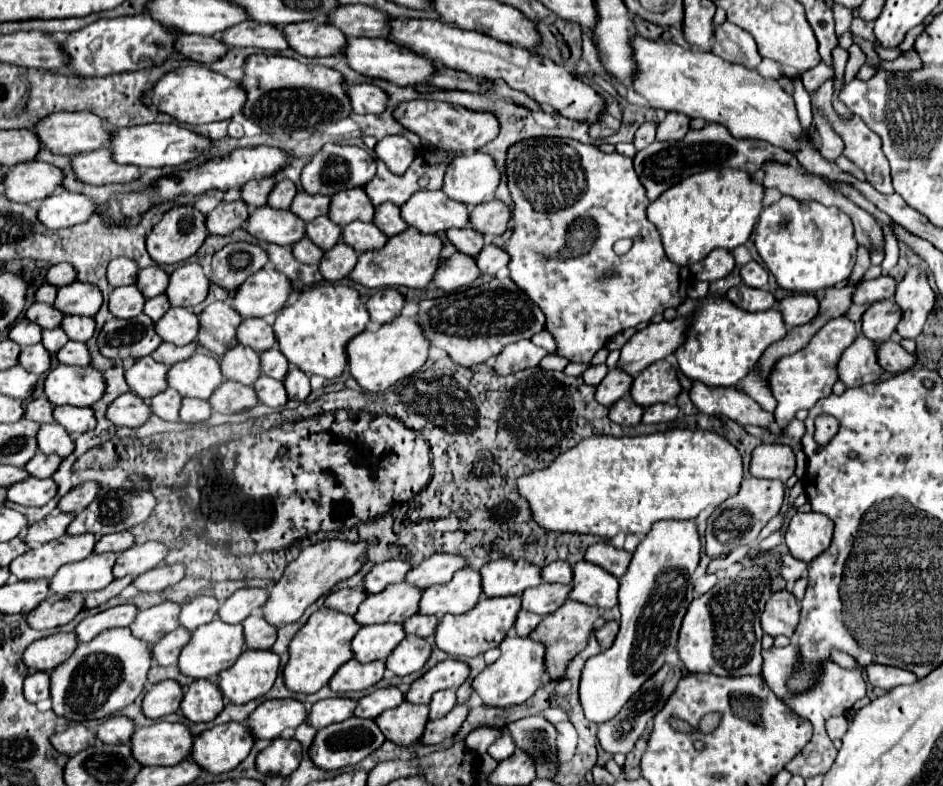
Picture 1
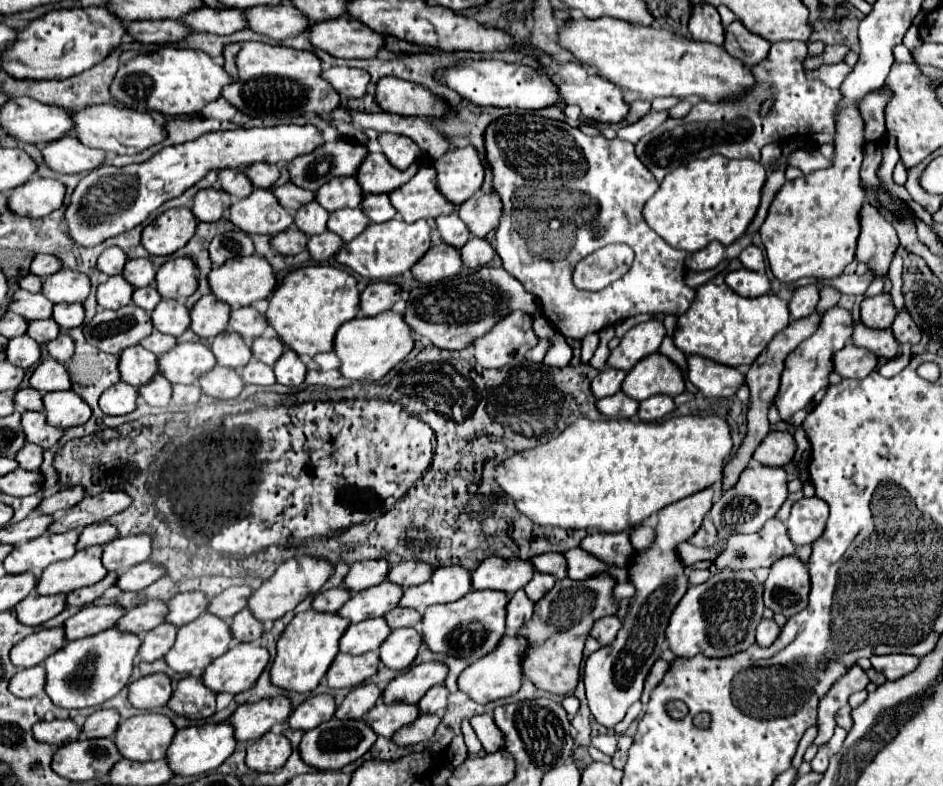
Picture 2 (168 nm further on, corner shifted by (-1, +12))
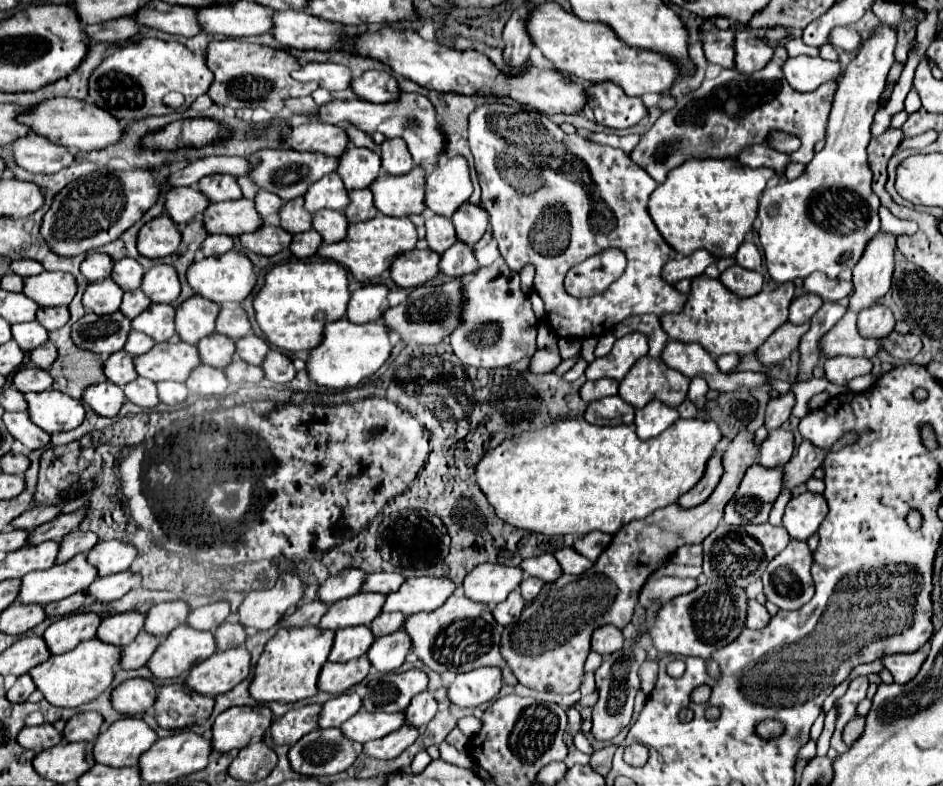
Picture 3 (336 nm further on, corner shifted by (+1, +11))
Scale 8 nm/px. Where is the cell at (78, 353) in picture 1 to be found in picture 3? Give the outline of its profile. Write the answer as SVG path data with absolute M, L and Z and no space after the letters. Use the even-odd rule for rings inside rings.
M46 341L44 345L40 345L38 349L34 349L30 353L30 359L34 361L34 365L38 365L42 369L50 369L52 363L56 361L56 357L58 357L58 349L50 341Z

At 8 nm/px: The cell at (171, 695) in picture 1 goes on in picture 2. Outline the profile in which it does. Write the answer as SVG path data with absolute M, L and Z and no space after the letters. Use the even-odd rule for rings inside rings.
M150 674L130 684L128 700L138 710L152 710L164 706L172 696L170 678L166 674Z

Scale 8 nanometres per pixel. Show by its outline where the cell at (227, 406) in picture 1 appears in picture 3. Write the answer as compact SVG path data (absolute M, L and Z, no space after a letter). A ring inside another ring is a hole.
M200 365L198 369L194 369L192 377L188 377L186 381L186 387L192 393L204 395L204 397L222 397L228 385L230 381L224 375L224 371L208 365Z

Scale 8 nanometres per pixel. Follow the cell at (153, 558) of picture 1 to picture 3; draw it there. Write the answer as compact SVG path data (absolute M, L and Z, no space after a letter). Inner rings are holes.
M100 541L88 553L88 563L98 569L98 575L114 575L120 571L130 569L132 561L136 559L136 547L124 541Z

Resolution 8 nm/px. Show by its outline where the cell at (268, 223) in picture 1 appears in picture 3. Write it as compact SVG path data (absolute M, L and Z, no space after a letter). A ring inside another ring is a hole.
M252 199L210 203L204 211L204 223L208 233L224 233L230 237L254 233L264 225Z

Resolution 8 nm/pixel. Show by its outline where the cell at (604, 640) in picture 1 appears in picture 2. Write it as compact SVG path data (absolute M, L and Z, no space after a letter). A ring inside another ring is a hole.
M606 616L602 620L596 620L596 624L594 624L590 634L602 646L608 646L608 644L612 644L616 640L616 634L618 634L620 626L622 626L622 622L618 620L618 616Z

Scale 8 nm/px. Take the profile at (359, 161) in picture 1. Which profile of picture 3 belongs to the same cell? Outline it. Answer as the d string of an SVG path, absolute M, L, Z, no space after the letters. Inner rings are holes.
M260 149L250 157L250 161L256 165L254 171L250 173L250 179L260 189L266 189L266 191L276 193L278 197L284 197L284 201L304 195L310 183L336 171L340 165L338 157L328 157L324 153L300 153L292 149Z

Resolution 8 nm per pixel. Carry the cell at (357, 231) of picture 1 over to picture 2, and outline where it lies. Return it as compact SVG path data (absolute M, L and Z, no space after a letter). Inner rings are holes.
M342 208L334 210L328 218L326 228L342 238L342 242L350 242L354 236L362 234L364 228L370 224L368 216L360 208Z

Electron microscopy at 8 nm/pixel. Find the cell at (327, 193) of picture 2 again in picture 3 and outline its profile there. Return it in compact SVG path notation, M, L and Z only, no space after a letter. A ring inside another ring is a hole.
M330 173L328 177L322 177L320 181L316 181L316 185L310 185L304 199L306 199L306 209L310 213L316 213L326 207L344 211L350 205L348 191L346 191L340 175L336 175L336 173Z

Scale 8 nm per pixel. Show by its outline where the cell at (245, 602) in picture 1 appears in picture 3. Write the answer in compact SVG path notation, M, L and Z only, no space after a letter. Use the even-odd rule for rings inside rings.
M216 601L216 603L194 609L188 615L188 625L192 625L194 629L200 629L200 631L214 631L218 625L222 625L226 621L228 615L230 615L230 603Z

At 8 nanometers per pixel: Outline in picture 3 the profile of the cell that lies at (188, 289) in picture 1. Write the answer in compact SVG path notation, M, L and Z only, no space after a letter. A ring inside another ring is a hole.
M156 263L150 271L146 271L142 291L150 297L152 303L174 303L182 291L176 267Z

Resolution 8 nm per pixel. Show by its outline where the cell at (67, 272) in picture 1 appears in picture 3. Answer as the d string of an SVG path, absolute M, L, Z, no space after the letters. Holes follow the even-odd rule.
M18 259L18 261L12 261L10 269L20 275L20 277L30 277L30 275L40 275L44 271L44 267L34 261L34 259Z

